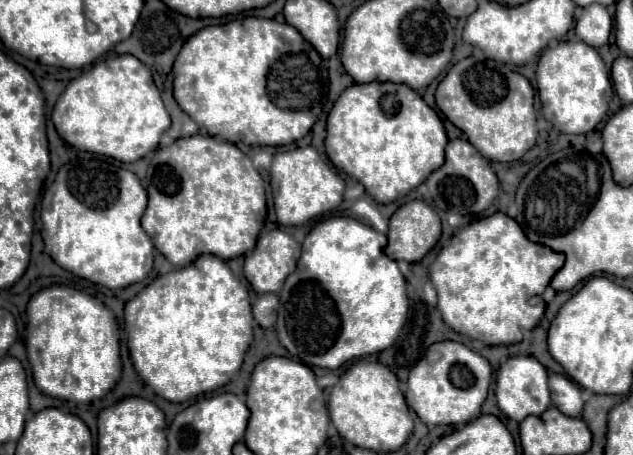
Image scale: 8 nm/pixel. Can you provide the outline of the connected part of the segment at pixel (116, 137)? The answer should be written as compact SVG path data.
M117 54L99 59L91 65L89 71L81 73L77 79L73 79L65 87L65 91L59 95L51 119L53 119L61 139L65 143L69 143L71 147L77 147L77 149L89 151L89 153L107 155L121 163L133 163L133 161L145 157L149 151L153 151L159 145L161 133L167 131L171 125L169 113L161 101L159 89L153 83L151 71L137 57Z

